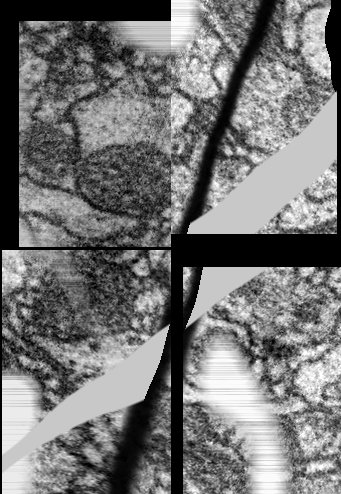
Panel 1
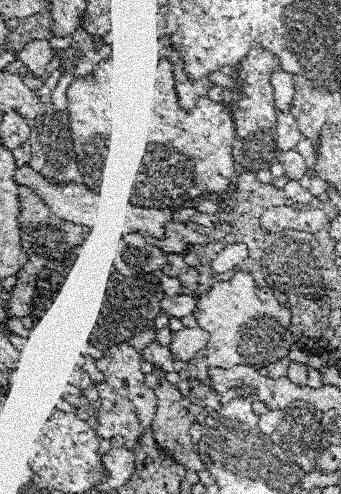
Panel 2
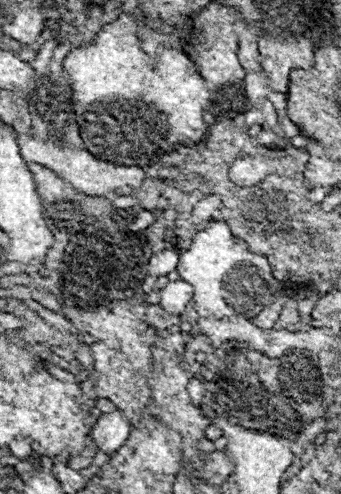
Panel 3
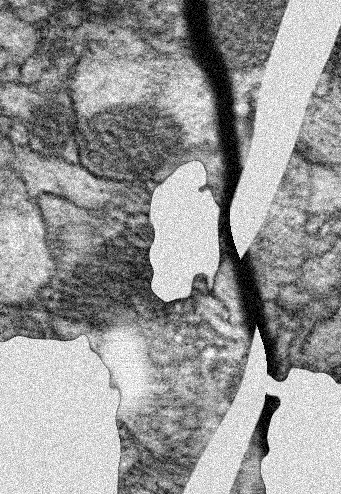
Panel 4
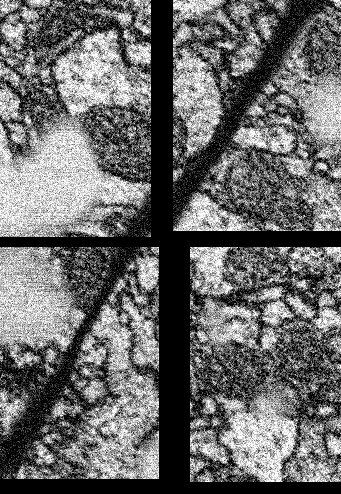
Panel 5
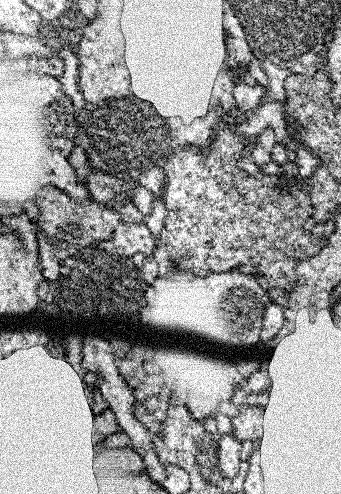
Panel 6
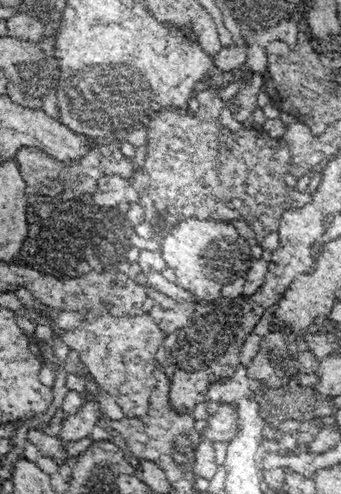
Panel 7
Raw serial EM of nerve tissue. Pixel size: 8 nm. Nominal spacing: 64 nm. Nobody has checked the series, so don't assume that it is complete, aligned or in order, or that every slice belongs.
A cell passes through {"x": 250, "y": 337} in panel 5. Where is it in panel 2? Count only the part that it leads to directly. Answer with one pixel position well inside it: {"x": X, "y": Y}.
{"x": 255, "y": 478}

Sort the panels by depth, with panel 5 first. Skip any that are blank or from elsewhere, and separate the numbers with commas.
5, 2, 3, 1, 4, 7, 6

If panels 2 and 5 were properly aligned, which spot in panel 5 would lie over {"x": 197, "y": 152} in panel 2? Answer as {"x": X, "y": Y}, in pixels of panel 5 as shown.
{"x": 186, "y": 103}

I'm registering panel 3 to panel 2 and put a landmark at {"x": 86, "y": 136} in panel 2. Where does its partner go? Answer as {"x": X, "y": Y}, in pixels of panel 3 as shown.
{"x": 87, "y": 106}

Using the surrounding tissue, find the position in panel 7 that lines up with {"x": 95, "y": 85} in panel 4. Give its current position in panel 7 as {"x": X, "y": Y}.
{"x": 78, "y": 44}

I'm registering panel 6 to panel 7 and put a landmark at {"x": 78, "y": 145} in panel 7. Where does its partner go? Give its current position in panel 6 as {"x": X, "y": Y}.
{"x": 95, "y": 187}

